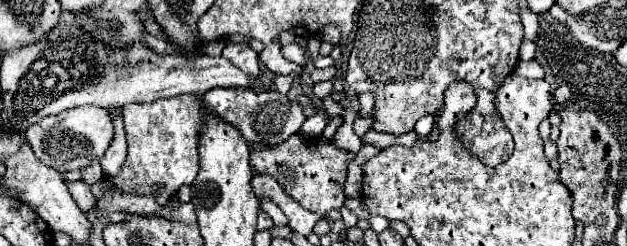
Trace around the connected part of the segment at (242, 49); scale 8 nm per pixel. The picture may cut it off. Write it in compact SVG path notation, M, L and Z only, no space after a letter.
M226 44L226 48L222 50L222 56L228 58L234 66L238 66L242 72L246 72L252 78L260 74L258 54L248 44Z

